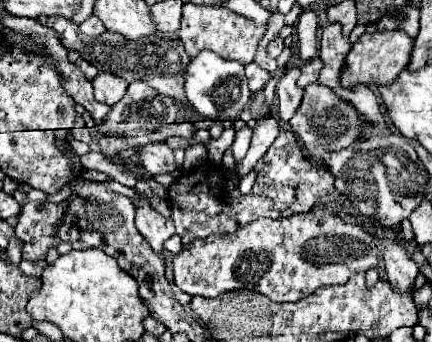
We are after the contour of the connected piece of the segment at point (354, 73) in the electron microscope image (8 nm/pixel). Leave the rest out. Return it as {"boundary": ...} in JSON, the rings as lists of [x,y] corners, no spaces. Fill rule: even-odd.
{"boundary":[[[387,30],[375,34],[363,34],[347,54],[347,68],[341,76],[343,86],[353,84],[391,84],[397,74],[409,64],[413,50],[413,38],[401,30]]]}

